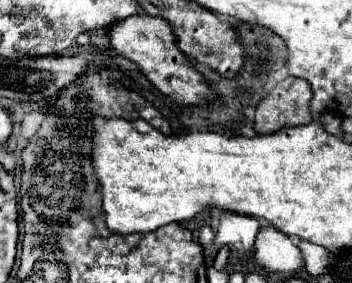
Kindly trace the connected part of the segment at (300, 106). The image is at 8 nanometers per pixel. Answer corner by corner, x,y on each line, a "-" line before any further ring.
286,77
268,93
264,101
256,105
256,135
276,133
290,125
308,125
312,121
310,101
310,83
306,79

